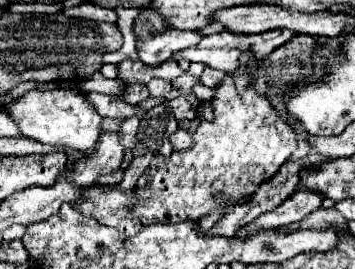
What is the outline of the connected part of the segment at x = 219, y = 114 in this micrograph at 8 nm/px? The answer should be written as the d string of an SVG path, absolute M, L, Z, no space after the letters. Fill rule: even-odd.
M245 51L241 55L241 65L233 71L239 75L249 75L249 85L243 93L239 93L233 87L233 73L227 73L221 83L217 83L215 93L205 105L213 109L213 119L199 119L199 125L193 135L195 145L187 151L173 151L171 161L167 165L167 181L165 173L161 173L161 179L153 177L143 181L143 185L149 185L149 207L147 209L127 209L117 211L119 219L105 217L105 211L95 209L99 199L83 199L83 215L95 217L99 223L109 225L113 229L123 231L125 235L135 235L141 227L151 223L179 223L179 221L197 221L211 213L215 207L223 203L231 203L233 199L241 195L251 195L257 191L257 187L265 181L269 181L279 167L291 157L291 153L297 149L297 133L295 129L277 115L275 107L269 103L265 95L257 95L255 91L255 73L259 69L259 63L247 65L253 55ZM215 191L223 193L223 199L213 199L211 195Z

